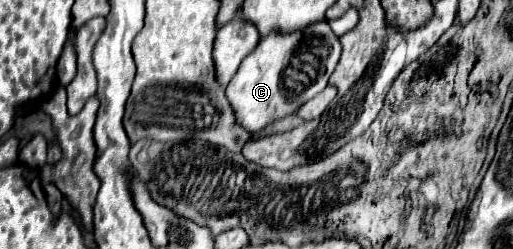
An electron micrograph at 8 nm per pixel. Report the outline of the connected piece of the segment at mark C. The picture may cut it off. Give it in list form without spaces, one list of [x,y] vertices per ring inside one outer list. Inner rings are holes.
[[[319,21],[319,23],[313,23],[313,25],[309,25],[307,27],[307,31],[297,31],[297,33],[291,33],[291,35],[281,35],[281,33],[271,33],[269,37],[265,37],[265,39],[261,39],[259,41],[259,45],[257,45],[257,49],[251,53],[251,55],[247,55],[245,57],[245,61],[241,63],[241,67],[239,67],[239,71],[237,71],[237,75],[233,77],[233,81],[227,85],[227,91],[225,91],[225,95],[227,95],[227,99],[229,99],[229,103],[231,103],[231,109],[235,111],[235,121],[239,123],[239,127],[243,127],[245,131],[249,131],[249,133],[257,133],[257,131],[261,131],[263,127],[267,127],[269,123],[273,123],[273,121],[277,121],[277,119],[283,119],[283,117],[287,117],[287,115],[291,115],[301,103],[305,103],[305,101],[309,101],[309,99],[313,99],[317,93],[321,93],[323,89],[325,89],[325,85],[327,85],[327,81],[329,81],[329,77],[331,77],[331,73],[333,73],[333,69],[335,69],[335,65],[337,65],[337,61],[339,61],[339,55],[341,55],[341,45],[339,45],[339,37],[331,31],[331,27],[329,27],[329,23],[327,21]],[[297,49],[299,49],[299,53],[311,53],[311,71],[301,71],[301,69],[297,69],[299,65],[295,65],[293,67],[293,63],[291,63],[291,59],[293,59],[293,53],[297,53]]]

